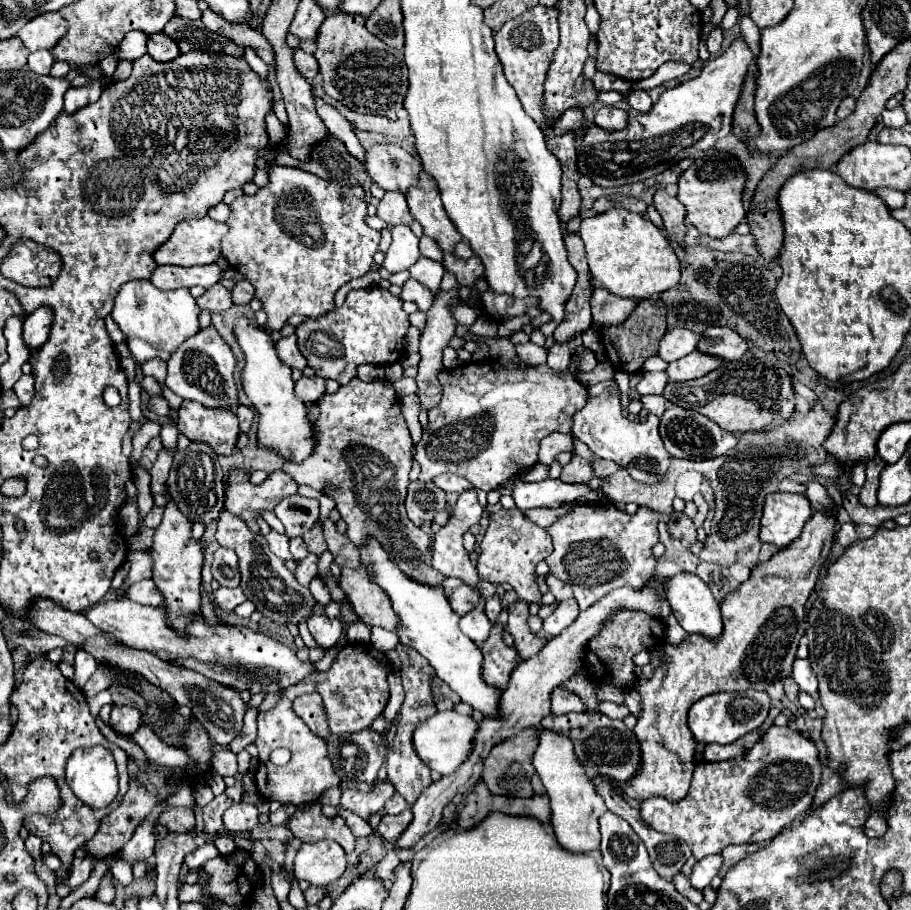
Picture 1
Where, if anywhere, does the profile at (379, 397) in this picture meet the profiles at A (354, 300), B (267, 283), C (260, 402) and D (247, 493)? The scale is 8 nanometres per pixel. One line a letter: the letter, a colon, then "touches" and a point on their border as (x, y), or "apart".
A: touches (347, 382)
B: apart
C: touches (310, 455)
D: touches (290, 476)

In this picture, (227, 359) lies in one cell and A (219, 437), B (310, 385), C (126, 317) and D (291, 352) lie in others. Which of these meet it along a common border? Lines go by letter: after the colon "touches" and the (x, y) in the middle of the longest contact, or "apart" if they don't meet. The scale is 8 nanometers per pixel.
A: touches (205, 405)
B: apart
C: touches (182, 343)
D: apart

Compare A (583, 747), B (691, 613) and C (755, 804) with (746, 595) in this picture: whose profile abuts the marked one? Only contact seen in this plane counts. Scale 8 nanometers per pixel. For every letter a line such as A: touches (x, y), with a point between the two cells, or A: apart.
A: touches (639, 759)
B: touches (721, 630)
C: touches (672, 801)

